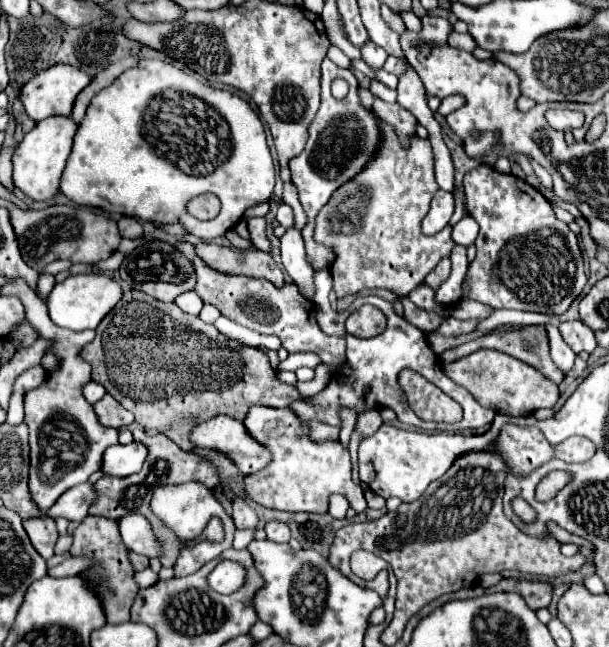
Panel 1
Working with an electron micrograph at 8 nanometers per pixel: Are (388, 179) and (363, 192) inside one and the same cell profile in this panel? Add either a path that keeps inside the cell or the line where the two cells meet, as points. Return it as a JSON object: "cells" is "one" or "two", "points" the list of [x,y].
{"cells":"one","points":[[374,181]]}

